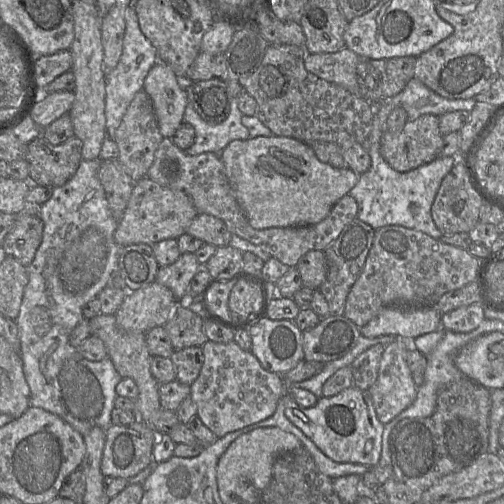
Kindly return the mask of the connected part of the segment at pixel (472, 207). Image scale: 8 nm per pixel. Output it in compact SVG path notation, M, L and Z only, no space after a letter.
M457 157L457 162L440 184L431 206L431 216L443 235L468 233L479 222L480 210L484 204L486 202L475 186L467 166L463 165L461 159Z

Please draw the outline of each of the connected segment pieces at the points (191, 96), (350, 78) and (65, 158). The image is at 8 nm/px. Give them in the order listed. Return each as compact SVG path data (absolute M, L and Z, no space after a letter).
M217 77L184 83L188 102L202 119L218 124L230 111L231 100L225 82Z
M346 47L334 53L306 53L304 56L304 66L308 72L346 89L357 97L360 97L356 74L359 61L360 56Z
M76 136L60 145L52 145L43 137L27 144L25 160L29 166L28 182L58 187L76 172L82 158L82 141Z

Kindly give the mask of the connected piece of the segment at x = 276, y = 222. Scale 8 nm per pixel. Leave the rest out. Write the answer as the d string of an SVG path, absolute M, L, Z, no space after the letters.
M282 136L255 137L231 141L220 153L225 174L235 198L255 229L303 227L318 224L333 206L357 184L359 175L350 168L337 169L321 162L310 145Z

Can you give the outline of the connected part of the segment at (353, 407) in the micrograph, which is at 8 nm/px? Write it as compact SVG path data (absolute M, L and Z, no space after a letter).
M285 382L284 409L286 417L298 427L330 459L336 462L377 466L382 451L384 424L376 415L369 391L347 388L332 397L321 397L315 406L304 408L289 395L295 387Z

